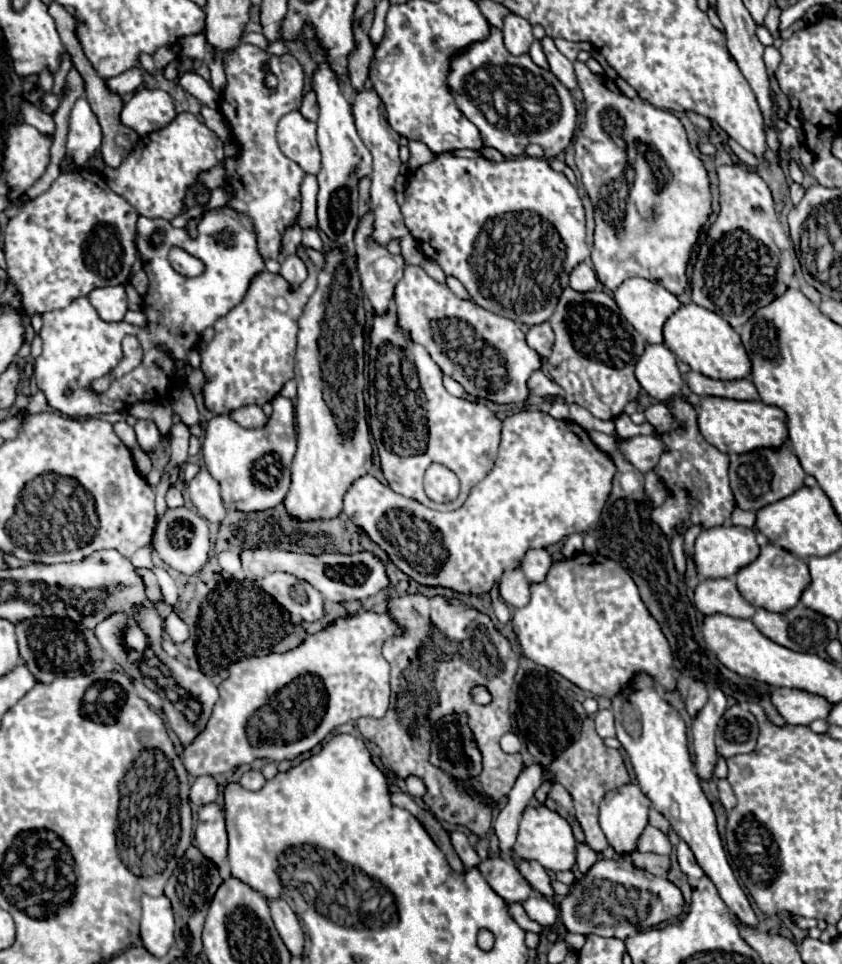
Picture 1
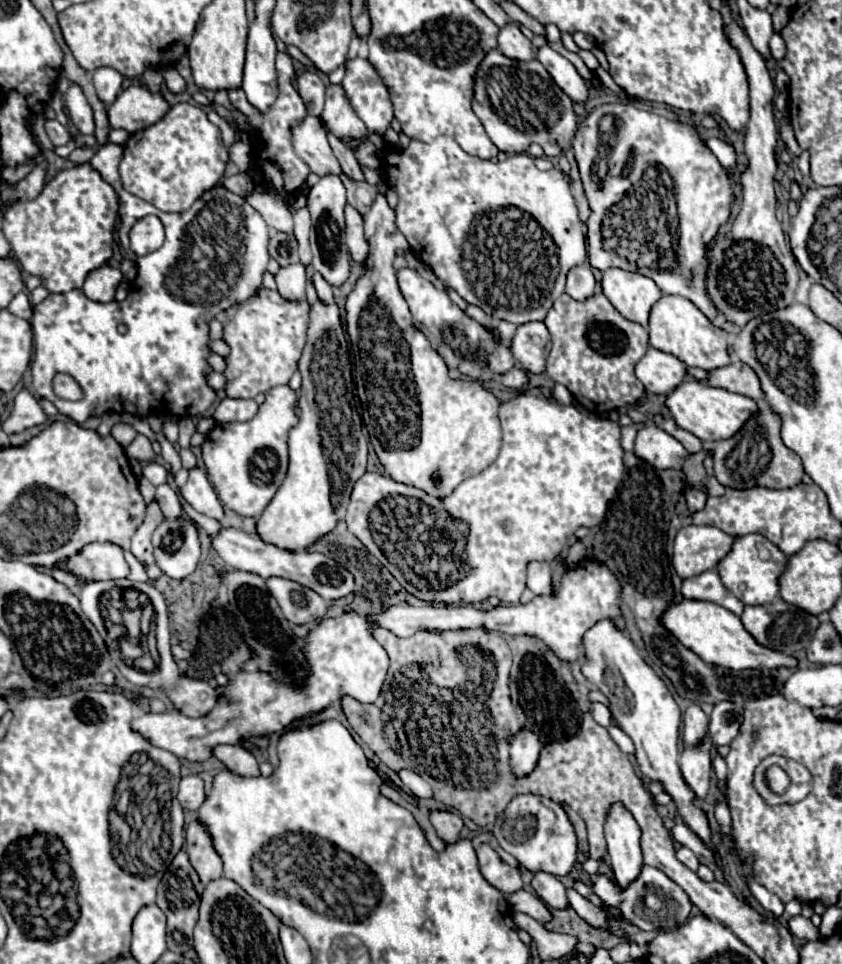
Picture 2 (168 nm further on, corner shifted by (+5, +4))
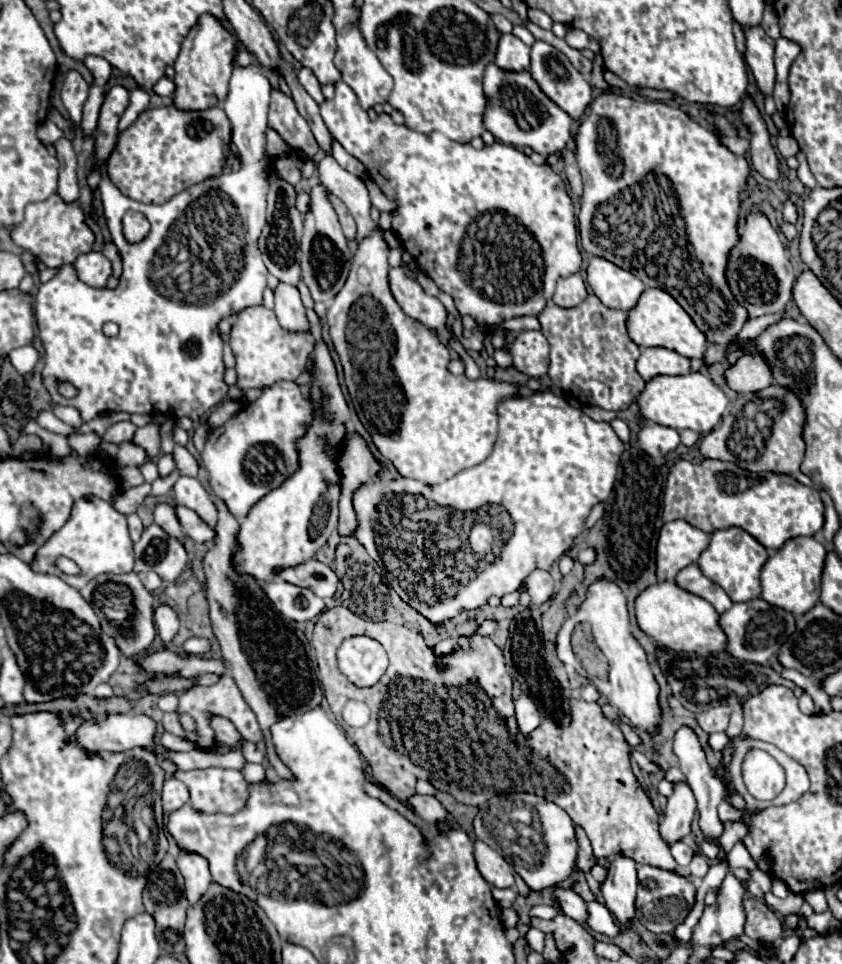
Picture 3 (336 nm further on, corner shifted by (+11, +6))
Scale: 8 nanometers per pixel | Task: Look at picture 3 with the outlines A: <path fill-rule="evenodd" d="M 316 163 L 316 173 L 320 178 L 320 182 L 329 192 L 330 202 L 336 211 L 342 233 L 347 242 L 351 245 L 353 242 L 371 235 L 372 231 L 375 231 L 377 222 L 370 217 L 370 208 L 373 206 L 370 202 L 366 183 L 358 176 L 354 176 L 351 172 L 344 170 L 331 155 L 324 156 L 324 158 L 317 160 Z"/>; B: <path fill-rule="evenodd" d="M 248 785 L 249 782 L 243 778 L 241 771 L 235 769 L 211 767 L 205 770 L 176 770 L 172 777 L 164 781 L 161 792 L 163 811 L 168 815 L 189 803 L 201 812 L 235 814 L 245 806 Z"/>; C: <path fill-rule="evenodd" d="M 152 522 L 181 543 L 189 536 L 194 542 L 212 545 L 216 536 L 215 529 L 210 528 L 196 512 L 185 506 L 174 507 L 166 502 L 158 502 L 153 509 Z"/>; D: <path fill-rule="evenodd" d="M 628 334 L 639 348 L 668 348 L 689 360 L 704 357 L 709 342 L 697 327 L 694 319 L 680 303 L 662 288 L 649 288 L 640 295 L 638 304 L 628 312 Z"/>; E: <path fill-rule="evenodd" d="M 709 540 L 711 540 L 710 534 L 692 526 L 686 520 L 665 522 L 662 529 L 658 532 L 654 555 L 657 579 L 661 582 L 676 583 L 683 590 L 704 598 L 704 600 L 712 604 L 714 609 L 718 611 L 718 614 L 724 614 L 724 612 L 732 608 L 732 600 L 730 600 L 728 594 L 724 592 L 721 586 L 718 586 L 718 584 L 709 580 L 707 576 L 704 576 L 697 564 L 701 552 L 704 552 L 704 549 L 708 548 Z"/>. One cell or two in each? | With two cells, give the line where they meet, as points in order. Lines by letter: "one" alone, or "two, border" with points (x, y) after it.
A: two, border (329, 194), (335, 195), (353, 217), (356, 225), (357, 240)
B: two, border (172, 776), (179, 779), (187, 788), (189, 802)
C: two, border (175, 507), (180, 527), (186, 535)
D: one
E: two, border (696, 563), (686, 565), (675, 576), (675, 582)

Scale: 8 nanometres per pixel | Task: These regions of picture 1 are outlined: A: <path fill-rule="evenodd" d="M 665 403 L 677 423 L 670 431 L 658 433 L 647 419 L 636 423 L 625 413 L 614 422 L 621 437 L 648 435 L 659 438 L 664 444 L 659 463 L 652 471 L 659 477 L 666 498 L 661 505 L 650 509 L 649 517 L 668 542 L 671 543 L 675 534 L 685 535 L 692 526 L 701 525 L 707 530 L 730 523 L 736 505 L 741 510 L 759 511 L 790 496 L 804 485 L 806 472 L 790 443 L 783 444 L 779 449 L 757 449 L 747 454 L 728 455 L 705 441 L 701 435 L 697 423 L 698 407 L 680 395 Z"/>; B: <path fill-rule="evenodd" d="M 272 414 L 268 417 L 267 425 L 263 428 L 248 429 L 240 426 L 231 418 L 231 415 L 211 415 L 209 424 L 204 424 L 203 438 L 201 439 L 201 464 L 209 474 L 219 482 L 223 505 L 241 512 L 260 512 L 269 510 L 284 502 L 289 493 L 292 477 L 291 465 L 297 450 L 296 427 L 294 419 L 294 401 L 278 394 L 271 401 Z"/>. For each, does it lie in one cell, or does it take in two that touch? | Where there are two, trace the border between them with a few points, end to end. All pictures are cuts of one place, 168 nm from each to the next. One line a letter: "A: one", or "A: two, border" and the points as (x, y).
A: two, border (730, 455), (727, 473), (730, 489), (736, 504)
B: one

